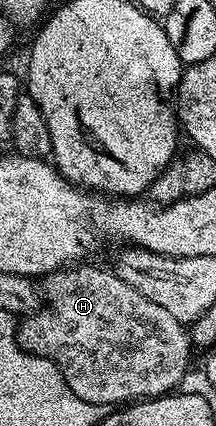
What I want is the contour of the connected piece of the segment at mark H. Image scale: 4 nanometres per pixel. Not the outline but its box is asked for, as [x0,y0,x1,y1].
[17,265,193,405]

